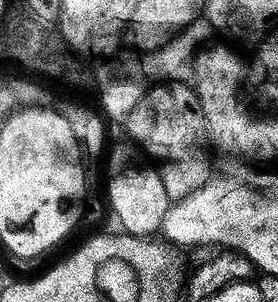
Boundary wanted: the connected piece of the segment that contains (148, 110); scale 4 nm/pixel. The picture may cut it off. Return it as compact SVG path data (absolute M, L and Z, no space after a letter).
M157 82L154 86L150 85L139 96L139 104L135 104L135 108L131 108L123 120L123 126L129 133L128 141L146 159L153 158L149 160L163 180L163 188L167 188L170 200L186 198L200 186L206 185L211 178L205 121L196 89L186 82Z

